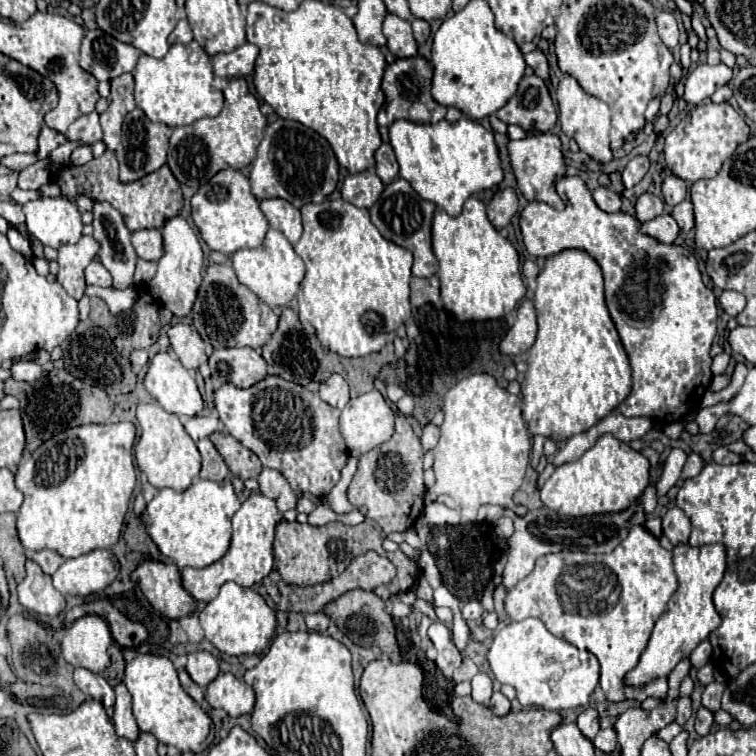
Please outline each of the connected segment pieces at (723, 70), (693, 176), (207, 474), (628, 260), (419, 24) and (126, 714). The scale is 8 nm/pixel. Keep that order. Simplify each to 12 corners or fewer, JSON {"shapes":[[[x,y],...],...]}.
{"shapes":[[[699,65],[689,73],[685,101],[701,103],[727,85],[733,69]],[[701,103],[665,133],[667,167],[711,179],[739,143],[745,119]],[[209,439],[197,441],[203,457],[199,477],[223,481],[229,475]],[[581,177],[531,201],[525,249],[583,249],[633,369],[625,417],[683,421],[711,383],[695,255],[601,211]],[[413,19],[415,41],[429,39],[431,27],[423,19]],[[115,687],[113,725],[117,735],[137,741],[139,727],[131,713],[131,695]]]}

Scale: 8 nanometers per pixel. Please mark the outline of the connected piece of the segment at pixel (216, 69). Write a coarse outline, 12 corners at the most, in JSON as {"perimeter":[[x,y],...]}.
{"perimeter":[[251,43],[211,57],[223,79],[253,71],[257,47]]}

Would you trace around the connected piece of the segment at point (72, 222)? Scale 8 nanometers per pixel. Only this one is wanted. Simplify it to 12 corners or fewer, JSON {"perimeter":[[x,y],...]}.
{"perimeter":[[65,197],[23,205],[27,229],[59,249],[81,239],[83,221]]}

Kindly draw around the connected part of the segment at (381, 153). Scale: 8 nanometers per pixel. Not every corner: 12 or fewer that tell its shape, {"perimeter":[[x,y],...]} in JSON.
{"perimeter":[[389,143],[375,151],[375,171],[385,185],[399,167]]}

